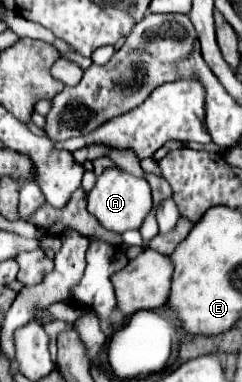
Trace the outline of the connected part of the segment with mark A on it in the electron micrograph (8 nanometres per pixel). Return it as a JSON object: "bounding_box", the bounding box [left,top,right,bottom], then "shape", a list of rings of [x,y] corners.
{"bounding_box":[88,167,152,233],"shape":[[[118,167],[106,169],[98,179],[94,189],[88,193],[88,211],[100,221],[100,225],[114,233],[124,233],[128,229],[138,229],[152,209],[152,189],[146,179],[134,177]]]}

